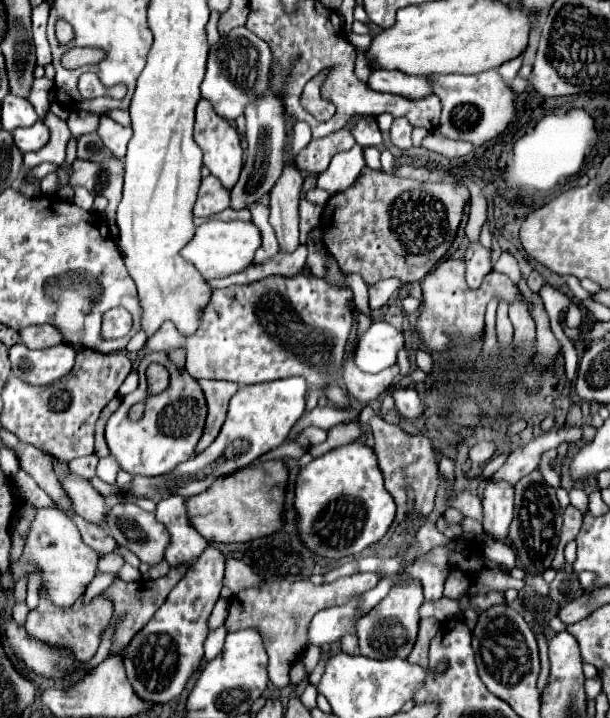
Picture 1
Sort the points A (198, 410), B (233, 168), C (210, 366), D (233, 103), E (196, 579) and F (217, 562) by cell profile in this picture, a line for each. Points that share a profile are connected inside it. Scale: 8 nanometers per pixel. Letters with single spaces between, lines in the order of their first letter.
A
B
C
D
E F

